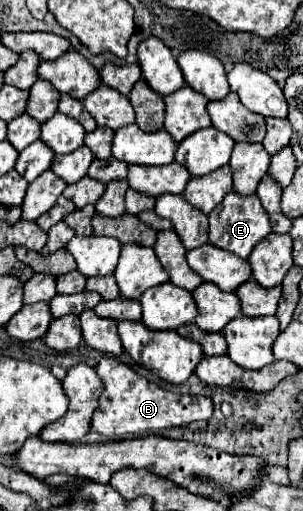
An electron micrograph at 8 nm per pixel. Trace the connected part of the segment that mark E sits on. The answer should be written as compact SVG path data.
M229 192L223 202L221 202L221 212L219 206L209 214L209 244L233 252L239 258L247 258L251 250L271 232L271 224L267 218L267 212L263 210L259 198L255 194L251 196L241 196L237 192Z

